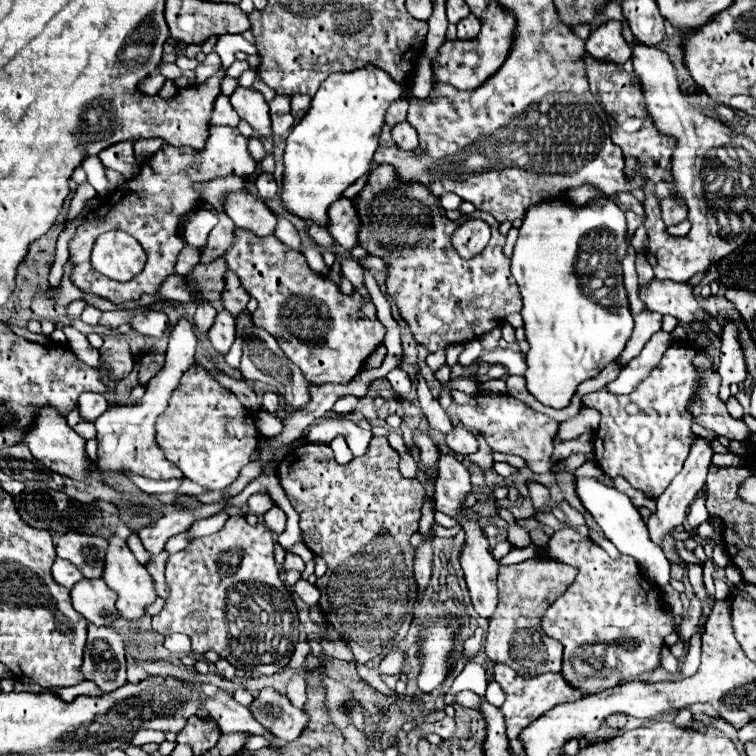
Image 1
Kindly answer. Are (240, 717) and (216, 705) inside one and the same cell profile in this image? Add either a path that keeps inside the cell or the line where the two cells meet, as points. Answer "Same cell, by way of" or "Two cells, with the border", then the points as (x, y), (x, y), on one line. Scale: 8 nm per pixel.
Same cell, by way of (228, 713)

